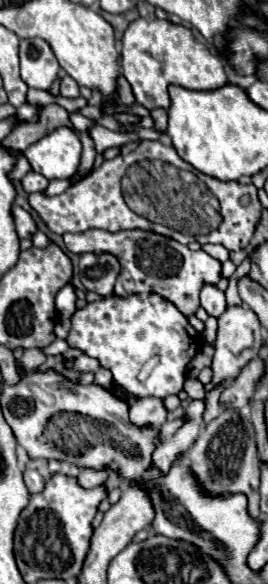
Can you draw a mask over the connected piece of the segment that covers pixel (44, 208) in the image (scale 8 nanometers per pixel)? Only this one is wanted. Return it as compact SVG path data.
M140 141L138 147L128 153L128 155L116 155L114 159L110 161L104 161L100 165L100 169L88 173L86 177L82 177L80 181L72 183L62 195L54 195L54 197L48 197L44 191L38 191L38 193L32 193L30 195L30 205L32 209L38 211L38 215L42 217L42 221L48 225L50 231L58 233L58 235L64 235L64 233L82 233L82 231L88 231L88 229L106 229L106 231L126 231L126 229L144 229L144 231L154 231L154 233L160 233L164 237L172 237L180 243L190 243L194 241L192 235L184 235L180 231L174 231L170 227L164 227L164 225L156 225L156 223L150 223L148 219L136 215L126 203L124 203L124 197L122 197L122 189L120 189L120 179L124 177L126 169L136 163L136 161L142 161L142 159L160 159L160 161L166 161L174 167L184 167L188 171L192 171L194 167L190 163L186 163L172 145L164 145L162 141Z

